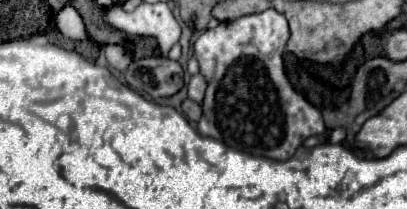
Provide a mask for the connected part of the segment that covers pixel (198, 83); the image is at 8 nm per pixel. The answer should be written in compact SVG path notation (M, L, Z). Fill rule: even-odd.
M196 74L196 76L192 76L190 78L190 82L188 82L188 98L190 100L194 100L194 102L202 102L202 98L204 98L204 90L206 90L206 80L200 76L200 74Z

